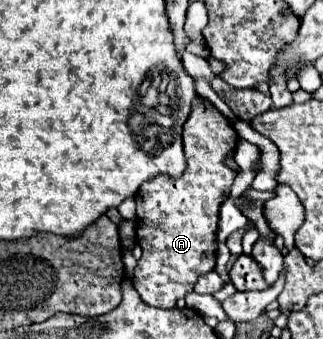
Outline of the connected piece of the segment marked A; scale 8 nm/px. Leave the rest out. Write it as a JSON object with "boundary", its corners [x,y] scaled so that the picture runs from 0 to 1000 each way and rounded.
{"boundary":[[[610,283],[567,372],[567,437],[573,460],[585,460],[585,501],[554,531],[486,519],[449,537],[418,572],[424,720],[443,755],[418,785],[412,844],[461,903],[542,909],[542,885],[598,855],[610,814],[659,796],[684,584],[709,566],[728,525],[728,507],[690,472],[728,425],[734,407],[715,360],[647,295]]]}

